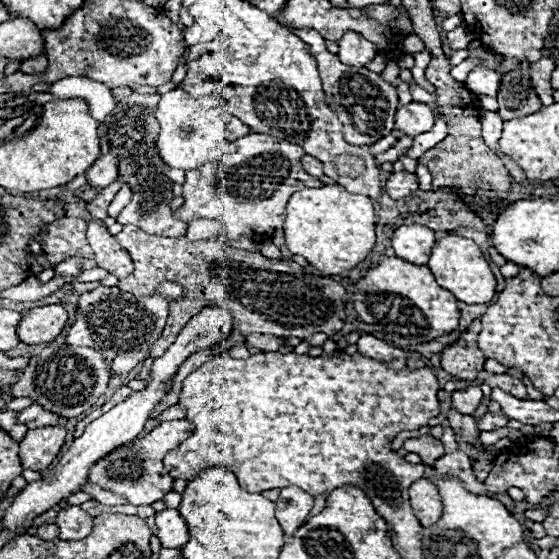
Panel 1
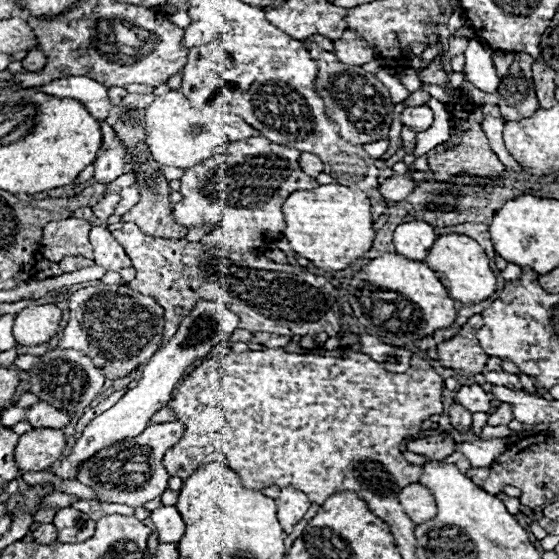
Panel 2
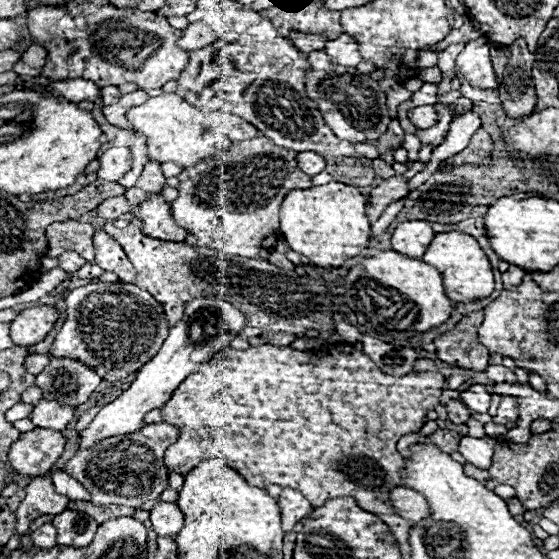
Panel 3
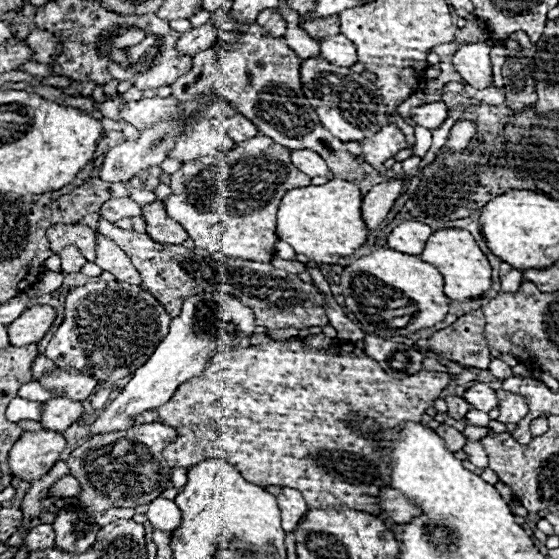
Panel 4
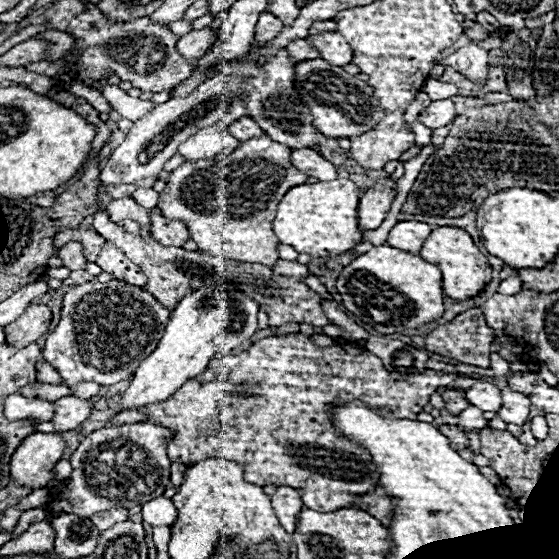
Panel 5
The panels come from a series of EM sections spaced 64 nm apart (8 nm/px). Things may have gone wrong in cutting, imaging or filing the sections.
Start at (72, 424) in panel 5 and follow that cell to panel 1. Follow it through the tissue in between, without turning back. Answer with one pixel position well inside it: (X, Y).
(35, 417)

